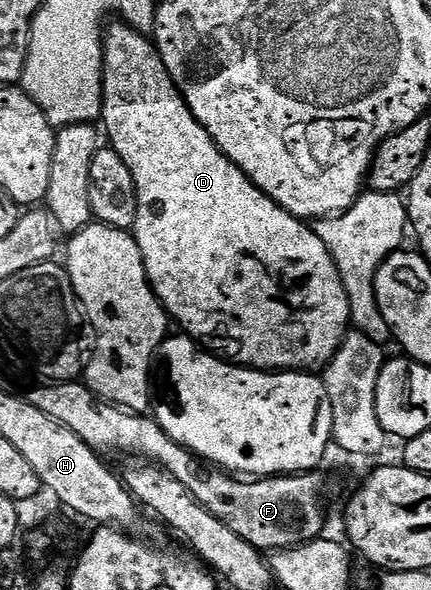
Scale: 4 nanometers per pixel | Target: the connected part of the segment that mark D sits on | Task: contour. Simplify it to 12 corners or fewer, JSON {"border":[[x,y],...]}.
{"border":[[146,34],[103,40],[133,237],[208,351],[315,372],[351,326],[321,236],[193,116]]}

